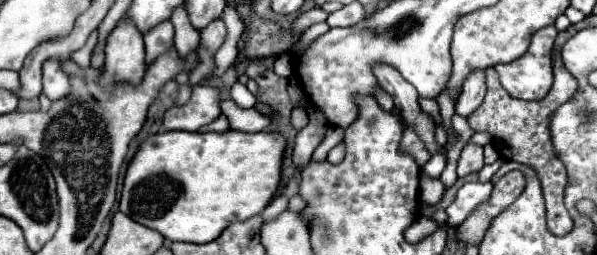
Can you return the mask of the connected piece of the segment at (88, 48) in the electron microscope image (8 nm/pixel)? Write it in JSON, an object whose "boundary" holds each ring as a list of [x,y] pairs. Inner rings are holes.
{"boundary":[[[98,29],[94,30],[89,36],[89,40],[85,46],[80,50],[77,50],[72,54],[72,59],[76,60],[76,63],[82,67],[90,66],[92,51],[98,41]]]}

